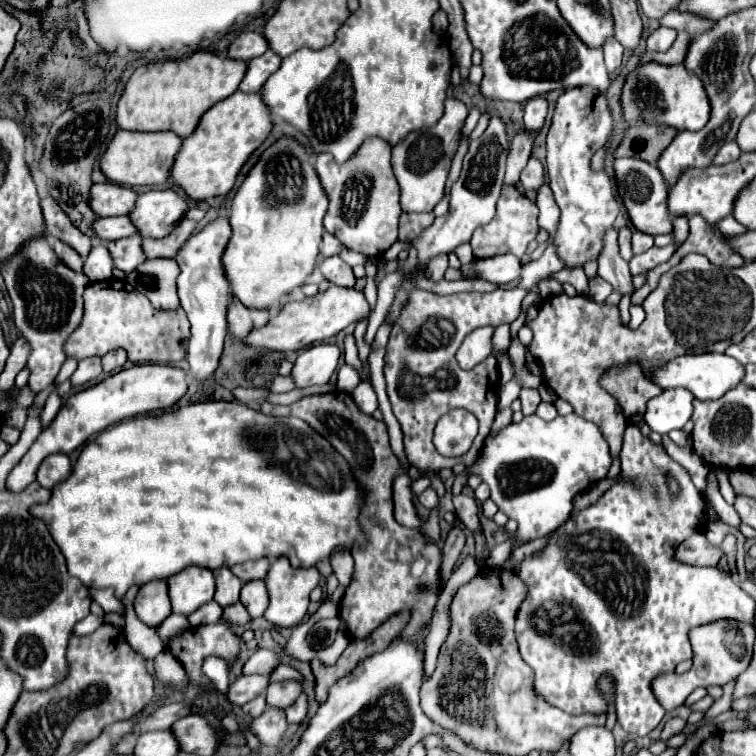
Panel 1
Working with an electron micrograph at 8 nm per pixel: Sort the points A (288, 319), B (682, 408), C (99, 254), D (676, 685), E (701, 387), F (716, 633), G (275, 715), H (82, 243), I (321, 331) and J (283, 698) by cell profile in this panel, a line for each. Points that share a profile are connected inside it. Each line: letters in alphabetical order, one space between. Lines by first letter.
A I
B
C
D F
E
G
H
J

